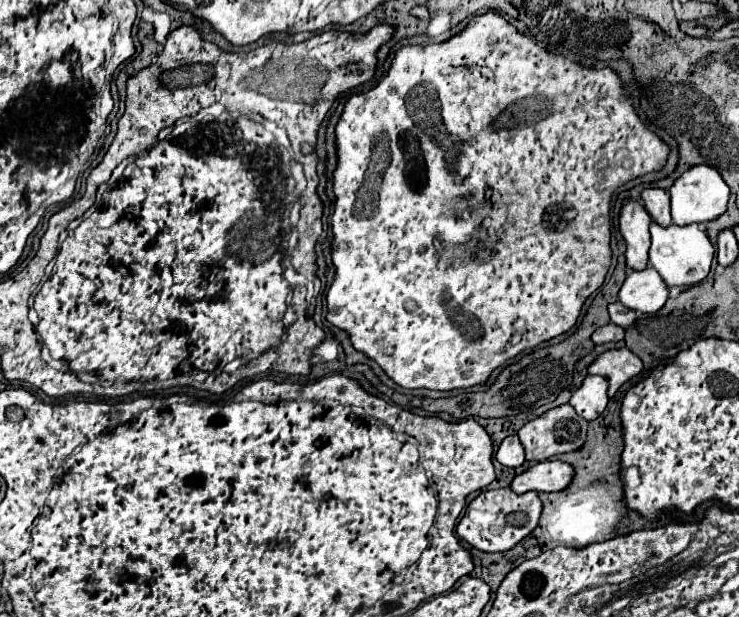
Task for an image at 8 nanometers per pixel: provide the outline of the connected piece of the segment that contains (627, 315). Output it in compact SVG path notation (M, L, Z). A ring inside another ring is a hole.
M620 302L610 304L610 318L614 324L622 326L622 328L630 328L636 322L636 312L624 308Z

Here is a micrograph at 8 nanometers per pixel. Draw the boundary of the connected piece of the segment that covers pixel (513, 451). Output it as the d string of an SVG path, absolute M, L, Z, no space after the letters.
M508 436L508 438L500 444L500 448L498 448L498 452L496 452L496 460L498 460L500 464L508 466L508 468L518 468L518 466L522 466L526 458L524 458L524 446L522 446L520 438L518 438L518 436Z

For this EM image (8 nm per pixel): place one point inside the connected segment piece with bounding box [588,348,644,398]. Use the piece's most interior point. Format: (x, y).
(617, 366)

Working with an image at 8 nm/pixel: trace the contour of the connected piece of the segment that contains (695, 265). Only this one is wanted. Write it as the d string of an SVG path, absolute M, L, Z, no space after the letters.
M652 222L650 226L650 234L652 234L652 248L650 248L650 266L662 276L664 284L668 288L672 286L682 286L682 288L690 288L700 284L712 266L712 258L714 258L714 246L708 240L704 228L700 224L690 224L688 228L680 228L680 226L656 226L656 222Z

